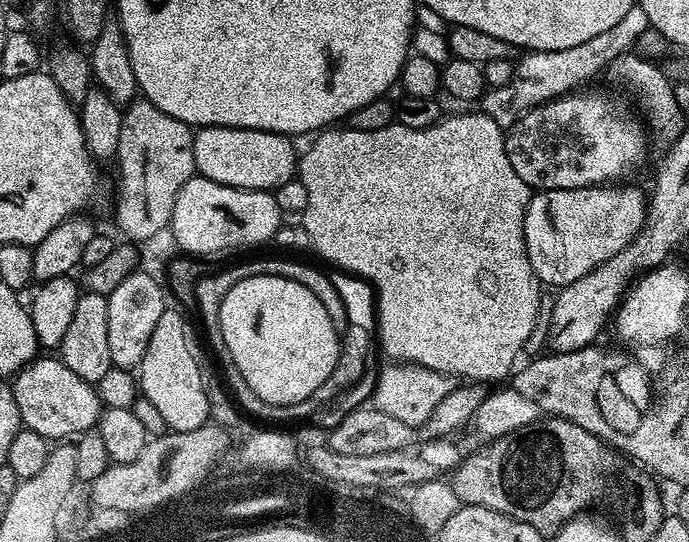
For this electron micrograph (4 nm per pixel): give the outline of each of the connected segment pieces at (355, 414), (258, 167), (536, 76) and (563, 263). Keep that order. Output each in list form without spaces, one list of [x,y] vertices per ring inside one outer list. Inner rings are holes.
[[[462,384],[457,386],[446,398],[442,398],[438,406],[434,408],[434,413],[420,427],[410,427],[393,418],[388,414],[383,414],[371,406],[365,406],[348,413],[331,432],[327,445],[336,453],[347,455],[373,455],[390,453],[394,450],[413,447],[419,440],[445,439],[450,436],[454,428],[462,425],[479,407],[483,401],[486,390],[480,384]]]
[[[257,128],[195,129],[194,162],[196,171],[207,180],[231,188],[275,190],[298,172],[298,148],[283,132],[267,132]],[[297,156],[297,160],[296,160]]]
[[[633,7],[626,10],[626,15],[614,26],[606,30],[606,34],[598,34],[598,38],[590,38],[590,42],[582,42],[582,46],[574,46],[570,50],[558,50],[557,52],[527,51],[515,61],[512,70],[512,80],[506,82],[506,86],[488,88],[482,97],[483,115],[494,118],[498,126],[505,130],[516,123],[519,113],[526,113],[540,104],[546,104],[550,100],[556,100],[559,96],[571,93],[584,83],[590,76],[596,75],[613,60],[618,59],[624,53],[631,53],[639,42],[640,35],[649,31],[650,25],[646,18],[646,10]]]
[[[597,186],[595,188],[545,188],[537,191],[528,203],[524,219],[524,241],[530,266],[541,285],[553,284],[559,290],[570,282],[578,282],[590,270],[602,266],[614,254],[631,244],[646,224],[646,196],[636,188]]]

